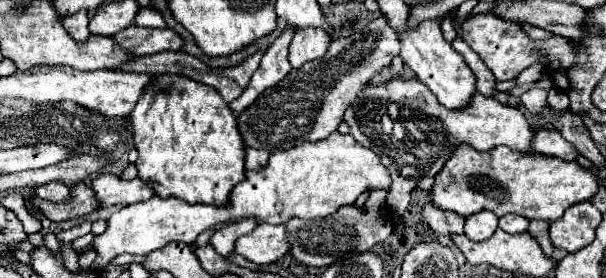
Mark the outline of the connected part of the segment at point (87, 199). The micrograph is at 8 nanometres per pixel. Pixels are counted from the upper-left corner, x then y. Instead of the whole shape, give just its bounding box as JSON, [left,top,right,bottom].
[31,182,97,222]

